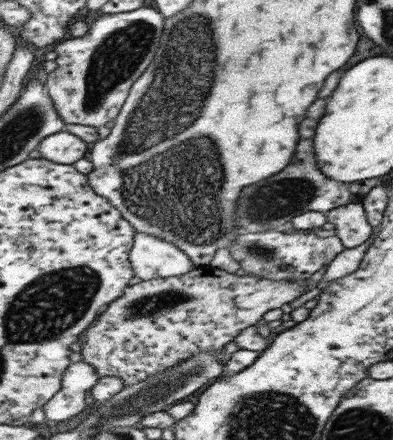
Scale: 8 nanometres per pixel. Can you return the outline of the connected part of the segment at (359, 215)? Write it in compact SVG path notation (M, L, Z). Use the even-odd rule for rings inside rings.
M347 203L325 212L326 221L334 225L334 233L343 248L367 243L371 237L371 225L365 218L362 204Z

